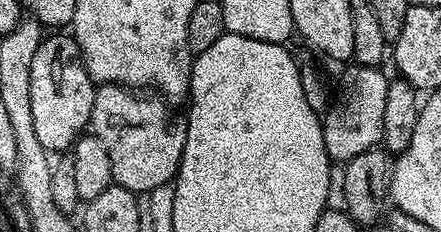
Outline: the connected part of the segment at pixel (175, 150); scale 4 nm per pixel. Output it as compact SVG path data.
M117 83L101 84L94 92L89 130L98 138L100 145L104 145L108 153L114 183L135 193L149 193L157 186L171 182L177 176L186 132L181 126L170 128L166 124L167 104L161 98L141 99L138 95L141 94L135 93L129 87L119 87Z

